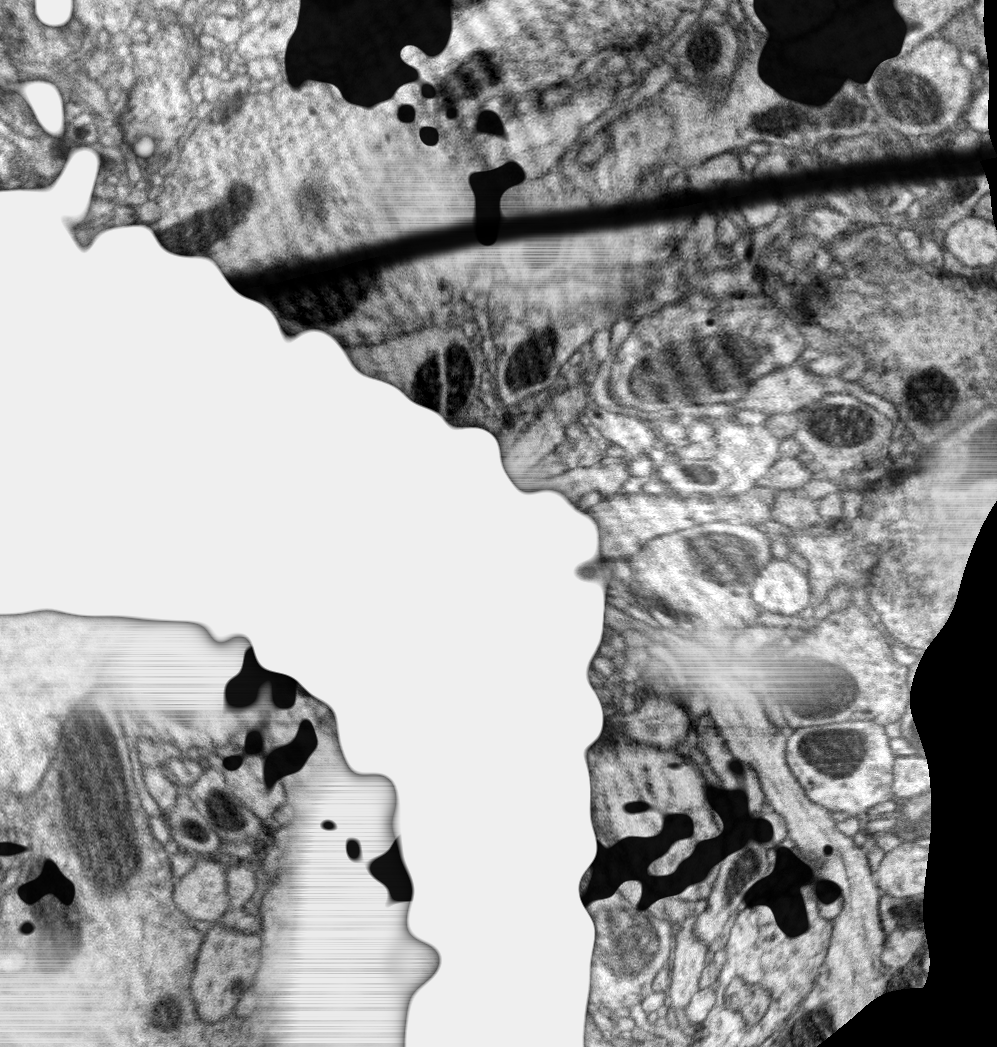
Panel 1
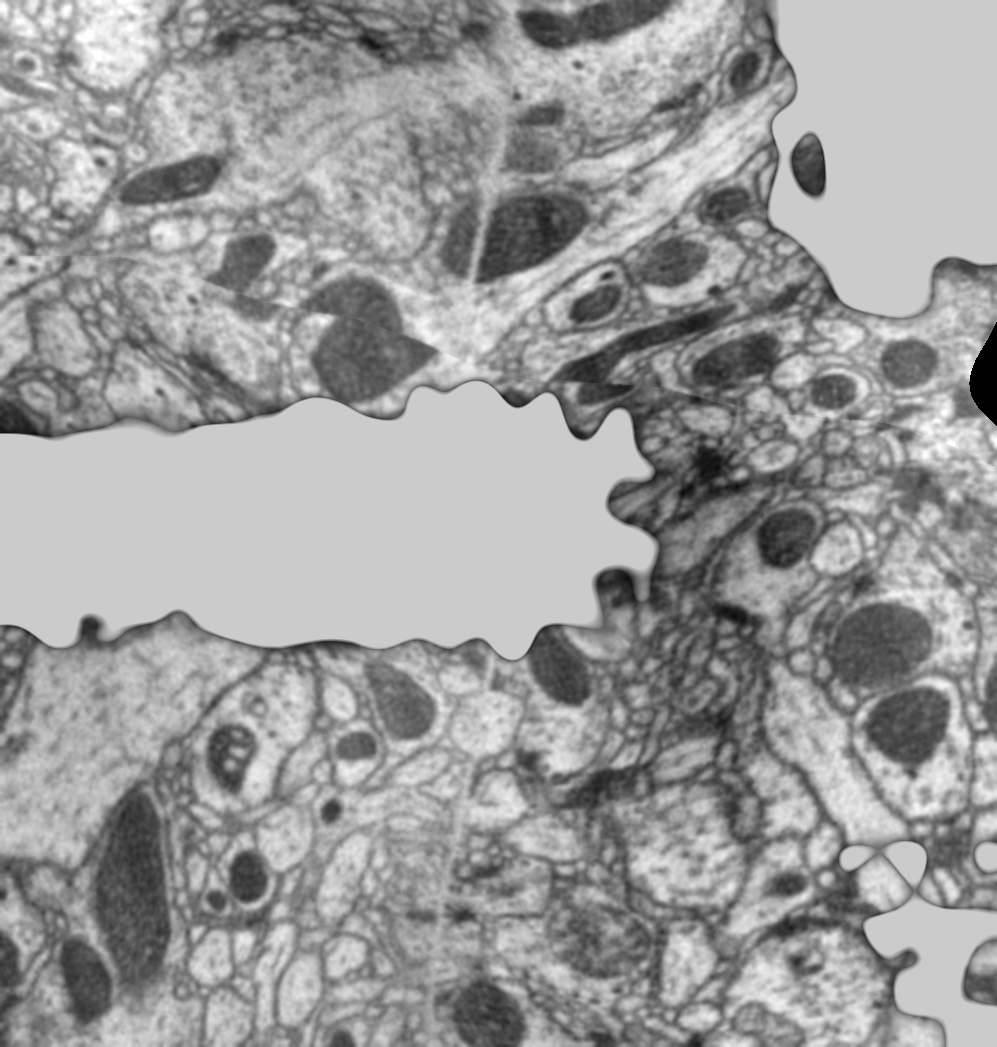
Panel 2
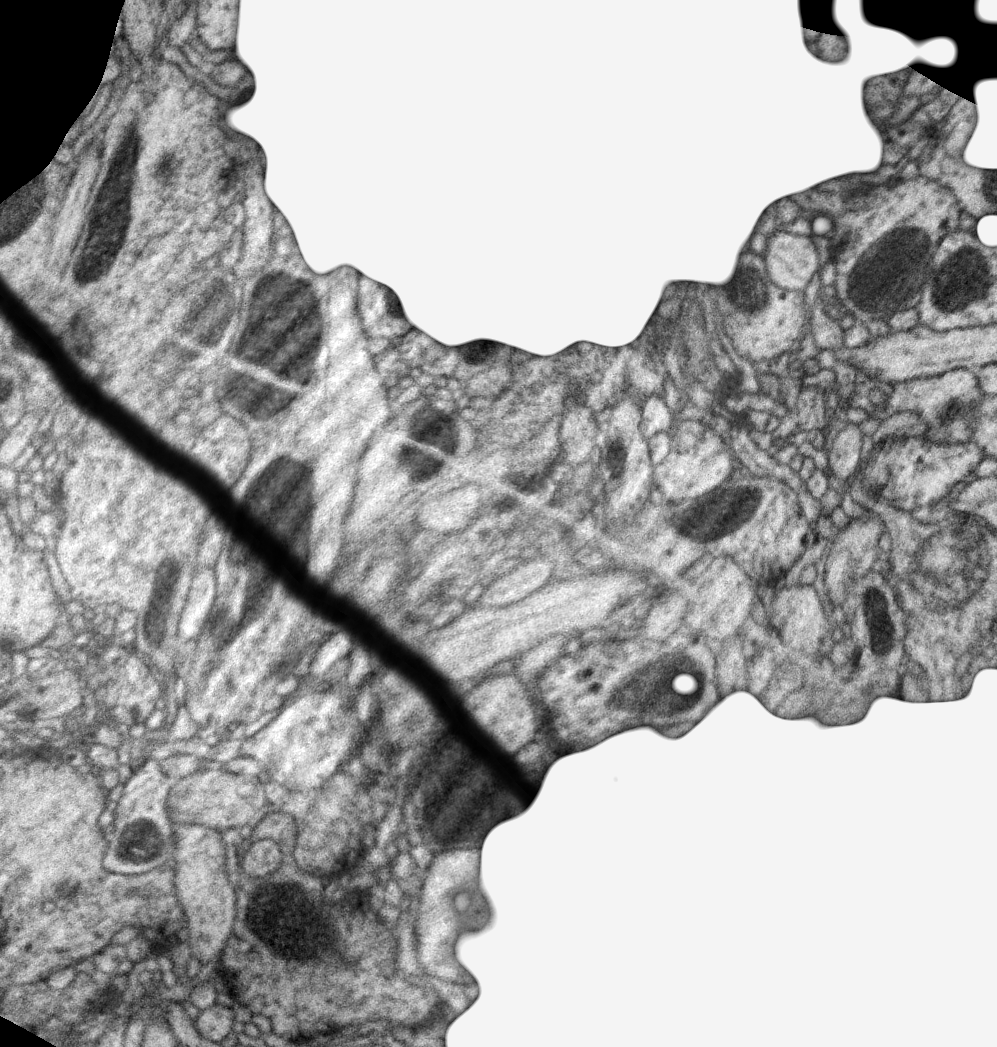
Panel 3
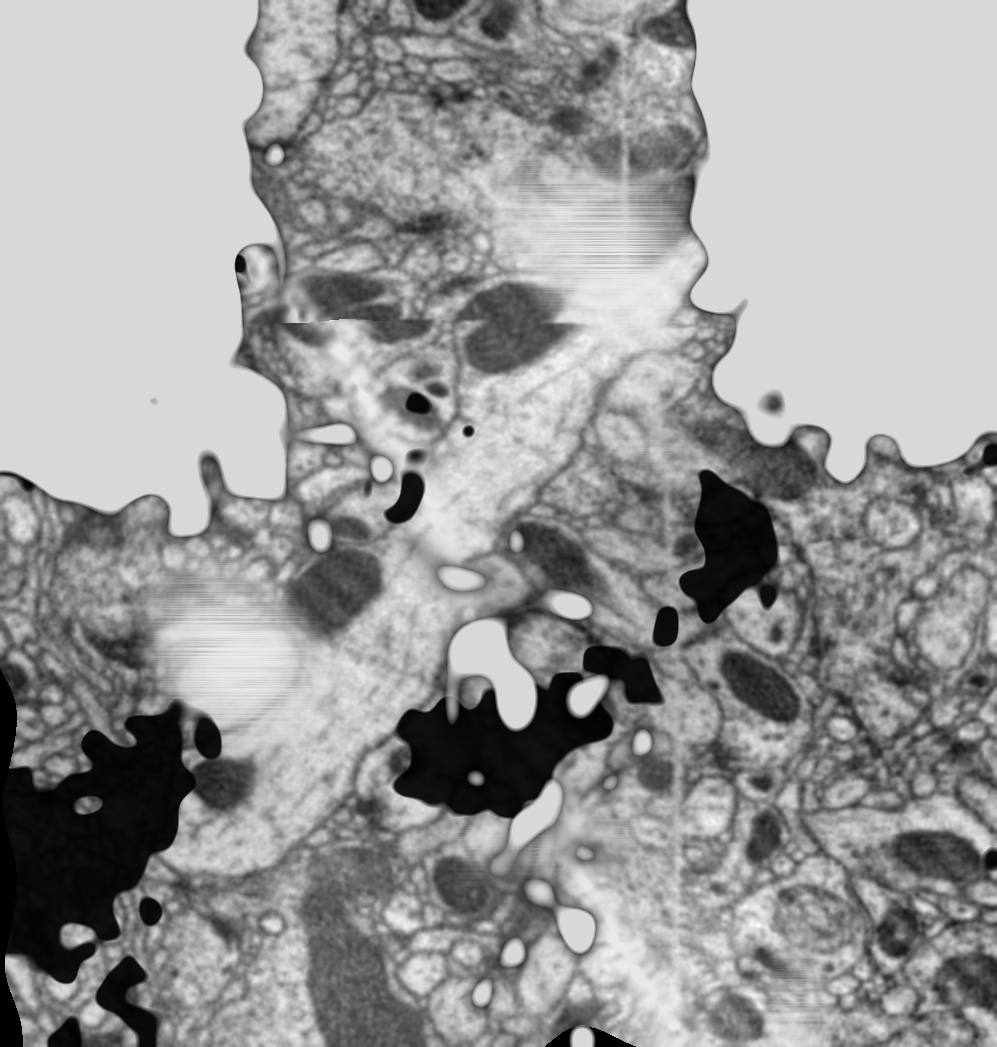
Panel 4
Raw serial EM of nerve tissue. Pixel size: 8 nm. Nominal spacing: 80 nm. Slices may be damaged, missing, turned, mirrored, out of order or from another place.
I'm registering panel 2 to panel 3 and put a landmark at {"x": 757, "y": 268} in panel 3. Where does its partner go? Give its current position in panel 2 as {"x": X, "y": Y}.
{"x": 812, "y": 533}

